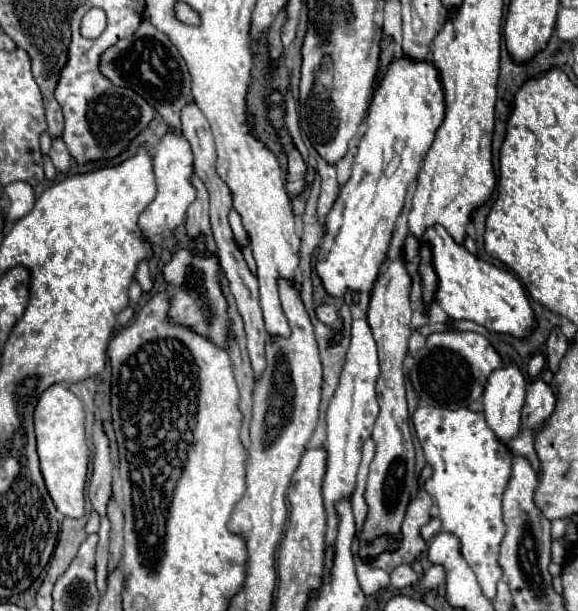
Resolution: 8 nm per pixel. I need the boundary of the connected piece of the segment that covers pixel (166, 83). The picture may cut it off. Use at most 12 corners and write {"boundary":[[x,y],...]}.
{"boundary":[[143,19],[101,55],[101,75],[139,93],[181,133],[193,103],[185,59]]}

